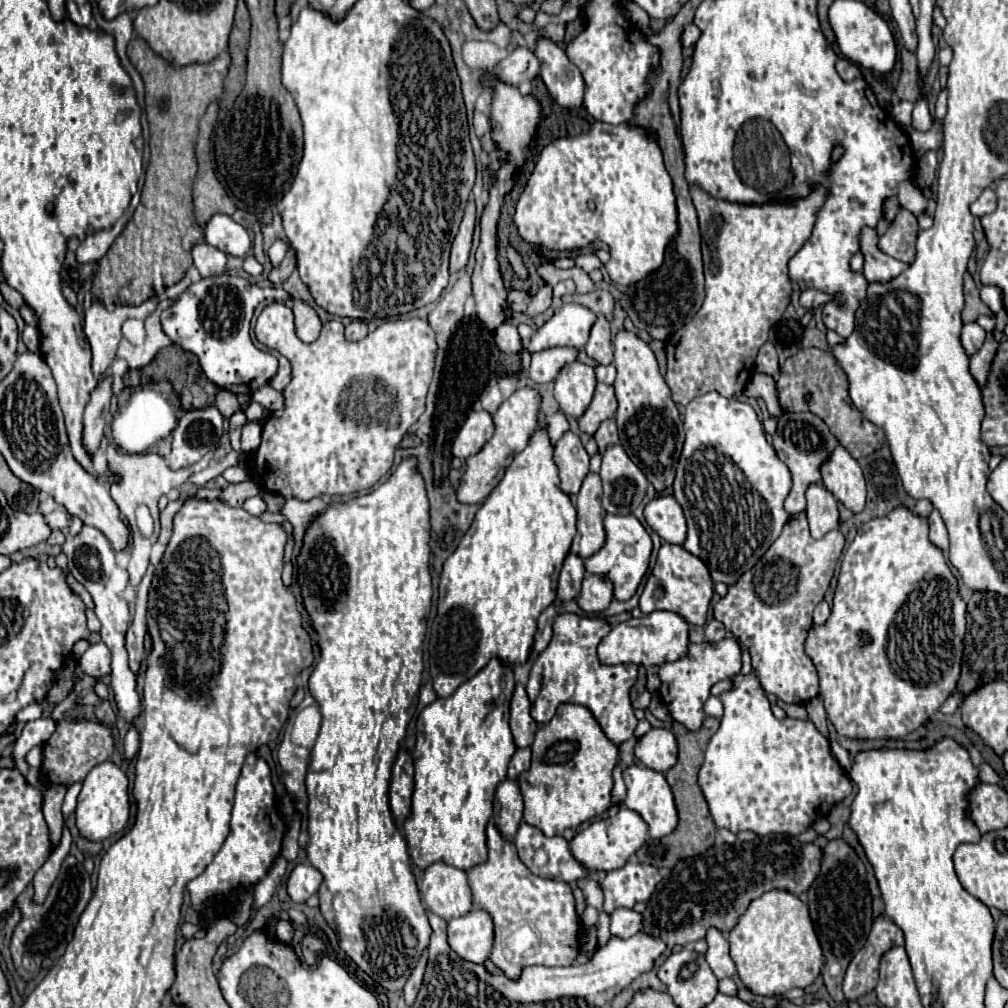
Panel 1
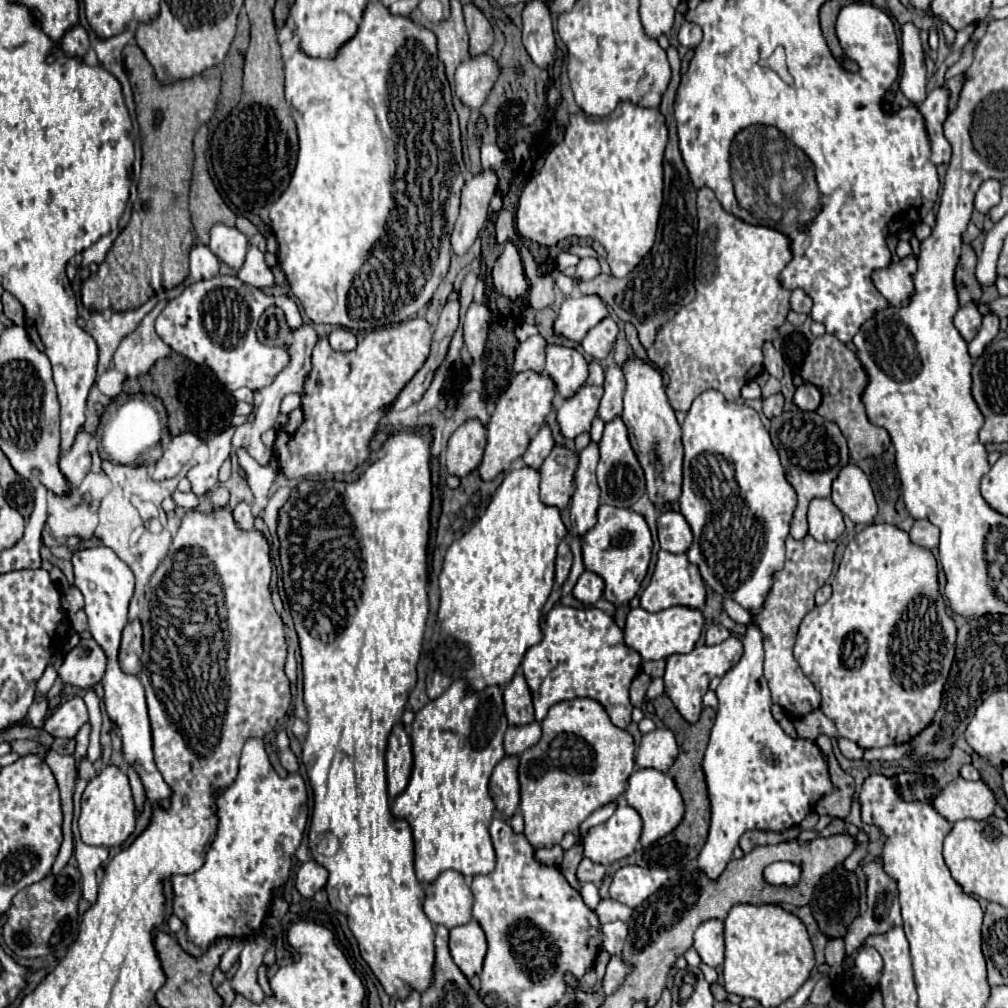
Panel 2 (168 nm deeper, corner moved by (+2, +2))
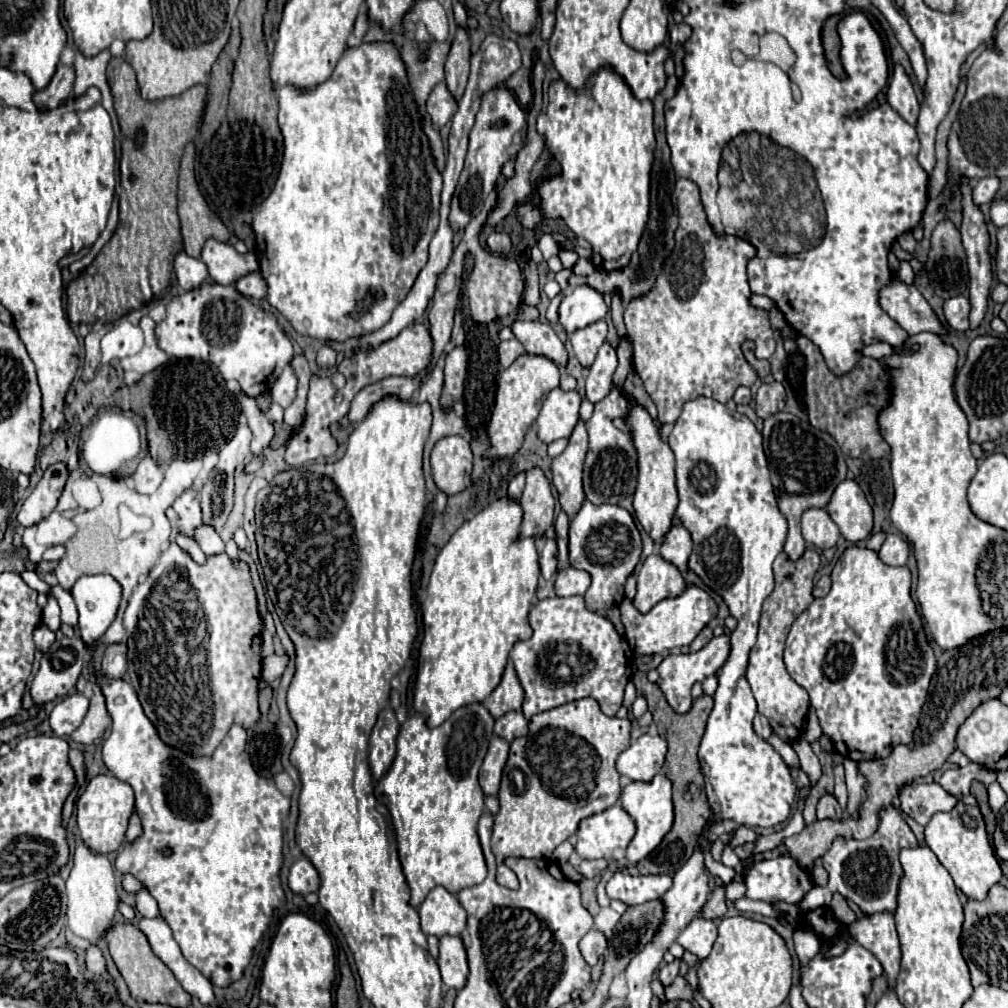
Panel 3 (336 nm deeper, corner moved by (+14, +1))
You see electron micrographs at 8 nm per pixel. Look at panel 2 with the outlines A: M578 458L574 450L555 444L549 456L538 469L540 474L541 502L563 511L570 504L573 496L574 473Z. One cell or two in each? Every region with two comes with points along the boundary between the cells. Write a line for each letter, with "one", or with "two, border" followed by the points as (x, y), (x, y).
A: one

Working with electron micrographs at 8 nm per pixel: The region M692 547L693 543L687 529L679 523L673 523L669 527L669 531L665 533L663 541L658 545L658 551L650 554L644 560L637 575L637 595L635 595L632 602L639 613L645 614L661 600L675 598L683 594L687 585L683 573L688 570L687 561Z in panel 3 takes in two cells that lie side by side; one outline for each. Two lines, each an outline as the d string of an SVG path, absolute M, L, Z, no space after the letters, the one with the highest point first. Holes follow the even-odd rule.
M673 523L669 531L665 533L663 541L658 545L658 554L667 562L677 566L680 572L685 573L688 570L687 561L693 543L687 529L679 523Z
M658 552L650 554L637 575L637 595L632 602L641 614L645 614L666 598L682 595L686 583L677 566L664 560Z

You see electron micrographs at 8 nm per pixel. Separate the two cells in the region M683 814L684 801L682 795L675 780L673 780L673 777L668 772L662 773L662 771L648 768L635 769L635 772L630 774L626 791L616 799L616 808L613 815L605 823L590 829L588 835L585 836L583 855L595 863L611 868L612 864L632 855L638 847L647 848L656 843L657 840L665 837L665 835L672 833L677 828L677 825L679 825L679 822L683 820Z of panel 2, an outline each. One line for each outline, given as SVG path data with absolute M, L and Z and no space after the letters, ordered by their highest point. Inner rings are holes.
M648 768L635 769L635 772L630 774L623 796L628 805L637 810L638 816L642 819L639 847L647 848L656 843L657 840L672 833L683 820L684 801L675 780L668 772L662 773L662 771Z
M622 795L616 799L613 815L605 823L590 829L585 836L583 855L595 863L611 868L612 864L636 851L641 832L641 817Z

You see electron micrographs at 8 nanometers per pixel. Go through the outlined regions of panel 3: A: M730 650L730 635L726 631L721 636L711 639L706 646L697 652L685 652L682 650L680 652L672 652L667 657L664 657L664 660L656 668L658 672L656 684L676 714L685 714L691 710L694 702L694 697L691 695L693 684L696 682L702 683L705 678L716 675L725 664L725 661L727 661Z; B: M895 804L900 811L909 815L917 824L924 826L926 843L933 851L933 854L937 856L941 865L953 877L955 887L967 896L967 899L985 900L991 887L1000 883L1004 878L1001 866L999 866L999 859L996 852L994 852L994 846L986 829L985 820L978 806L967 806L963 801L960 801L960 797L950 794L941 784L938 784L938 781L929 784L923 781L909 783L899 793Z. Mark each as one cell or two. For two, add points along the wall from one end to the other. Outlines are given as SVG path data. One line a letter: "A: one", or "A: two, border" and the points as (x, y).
A: one
B: two, border (959, 800), (948, 811), (936, 813), (925, 826)

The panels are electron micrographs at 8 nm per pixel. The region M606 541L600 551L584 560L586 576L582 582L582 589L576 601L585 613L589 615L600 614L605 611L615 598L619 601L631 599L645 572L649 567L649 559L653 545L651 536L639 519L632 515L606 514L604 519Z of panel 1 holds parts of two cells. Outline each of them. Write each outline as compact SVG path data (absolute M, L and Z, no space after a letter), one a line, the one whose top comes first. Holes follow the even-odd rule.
M606 514L604 531L606 534L605 544L595 555L584 560L584 567L588 574L601 575L610 579L614 598L619 601L627 601L635 595L639 583L648 570L649 556L651 556L653 548L651 536L634 514Z
M587 573L576 601L582 611L589 615L597 615L605 611L613 599L611 580L601 575Z

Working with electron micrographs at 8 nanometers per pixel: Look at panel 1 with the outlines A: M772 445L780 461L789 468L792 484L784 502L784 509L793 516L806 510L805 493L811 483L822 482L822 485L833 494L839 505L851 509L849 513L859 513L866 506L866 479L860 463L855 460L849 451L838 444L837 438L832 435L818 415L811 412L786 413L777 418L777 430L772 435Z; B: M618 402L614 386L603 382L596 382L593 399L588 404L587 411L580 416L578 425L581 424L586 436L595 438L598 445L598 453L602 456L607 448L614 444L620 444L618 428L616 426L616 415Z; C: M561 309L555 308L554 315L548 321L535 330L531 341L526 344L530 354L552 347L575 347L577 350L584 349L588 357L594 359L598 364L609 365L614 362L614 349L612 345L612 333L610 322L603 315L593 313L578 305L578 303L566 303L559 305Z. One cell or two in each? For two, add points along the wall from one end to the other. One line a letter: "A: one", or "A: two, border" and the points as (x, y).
A: two, border (838, 445), (819, 466), (821, 481)
B: two, border (613, 418), (605, 419), (592, 435)
C: two, border (596, 315), (589, 332), (583, 348)

